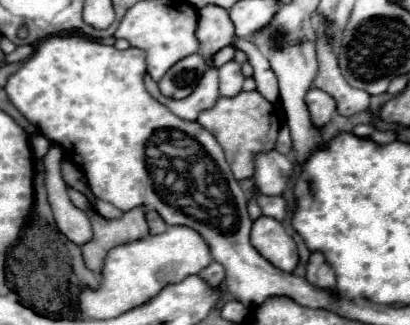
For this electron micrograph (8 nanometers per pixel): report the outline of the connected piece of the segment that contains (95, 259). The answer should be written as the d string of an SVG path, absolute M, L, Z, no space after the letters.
M85 199L83 211L87 213L87 217L93 225L93 239L87 241L85 245L81 245L81 251L83 251L85 263L93 271L101 271L105 253L113 245L121 245L121 241L135 241L135 239L149 235L143 207L135 207L127 213L123 213L119 219L111 219L111 221L101 217L93 209L93 205L87 203L87 199Z

